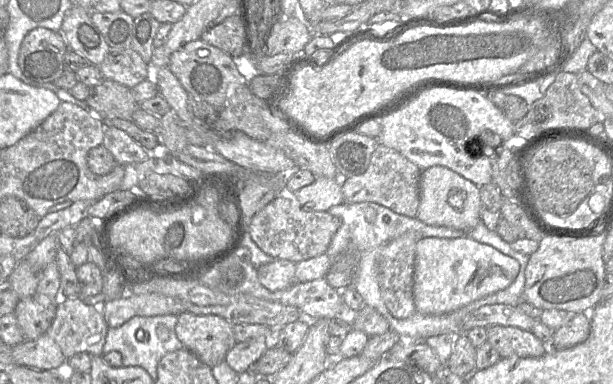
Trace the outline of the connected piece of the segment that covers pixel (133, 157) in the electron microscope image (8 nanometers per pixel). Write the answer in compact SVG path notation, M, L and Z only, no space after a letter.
M105 127L102 146L113 155L117 164L140 163L150 158L150 153L145 148L115 127Z

